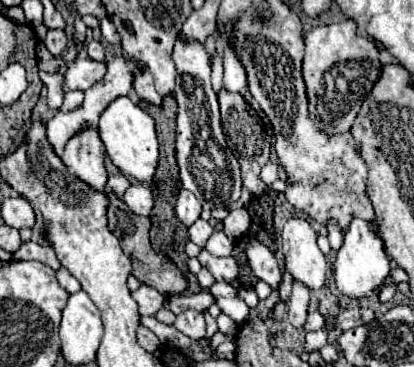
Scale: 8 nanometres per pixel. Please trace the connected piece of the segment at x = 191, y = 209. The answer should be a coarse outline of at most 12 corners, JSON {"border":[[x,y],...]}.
{"border":[[180,189],[174,209],[186,227],[200,217],[202,205]]}

